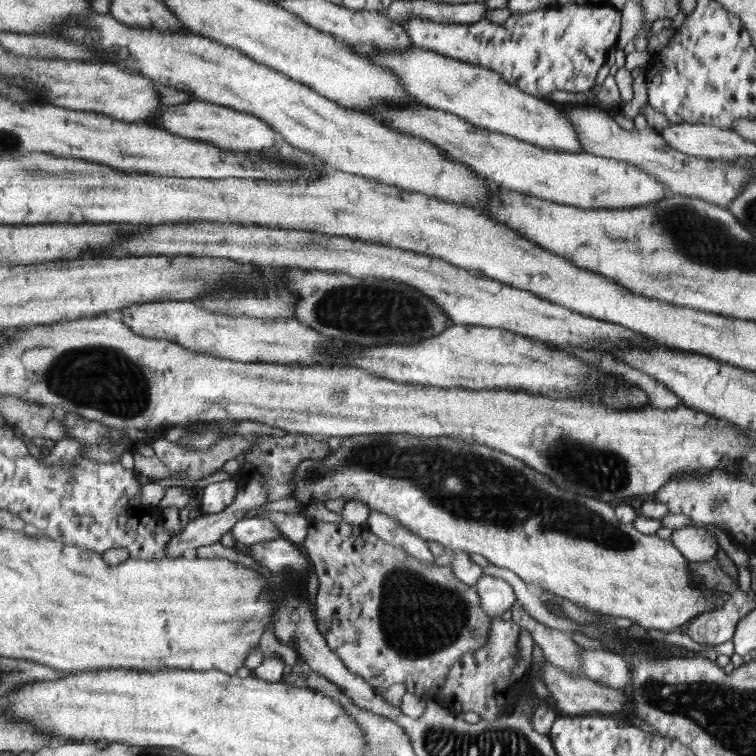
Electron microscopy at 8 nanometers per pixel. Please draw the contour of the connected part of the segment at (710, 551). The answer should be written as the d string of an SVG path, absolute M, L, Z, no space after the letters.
M703 526L676 529L670 539L688 561L707 561L716 557L718 540Z

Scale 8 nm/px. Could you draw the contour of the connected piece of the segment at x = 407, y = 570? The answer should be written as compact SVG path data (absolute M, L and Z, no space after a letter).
M314 521L307 530L307 535L301 544L307 558L313 564L314 571L318 577L318 592L316 595L316 612L318 624L317 627L324 634L325 640L334 652L344 661L346 668L350 672L361 676L368 684L371 684L375 691L380 693L386 692L392 684L410 684L410 690L414 688L422 688L424 690L436 690L438 686L443 686L446 676L453 664L461 658L465 652L477 651L483 647L489 639L489 630L492 626L492 618L488 616L481 608L481 597L479 596L475 586L470 587L458 580L454 575L452 568L439 566L434 563L424 563L411 554L406 552L406 547L397 547L394 544L387 543L375 534L372 534L366 524L352 525L347 522L324 522Z

